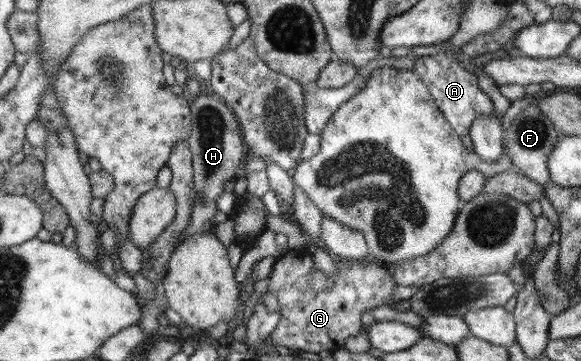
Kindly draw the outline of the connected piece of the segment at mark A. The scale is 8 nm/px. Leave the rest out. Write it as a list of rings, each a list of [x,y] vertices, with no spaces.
[[[446,53],[416,56],[413,71],[424,82],[424,85],[427,85],[436,107],[458,136],[469,135],[476,118],[494,115],[494,102],[480,90],[478,76],[466,70],[454,56],[448,56]]]

